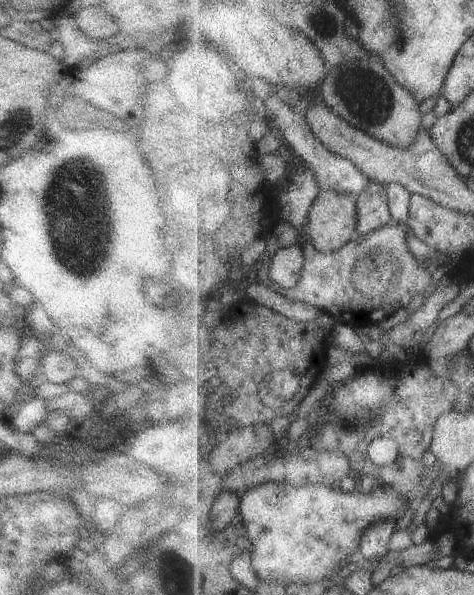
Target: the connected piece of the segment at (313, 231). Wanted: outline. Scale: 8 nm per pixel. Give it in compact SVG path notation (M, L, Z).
M325 190L318 194L314 206L308 212L306 242L313 243L320 252L333 253L345 247L358 234L359 225L359 198L350 193Z

